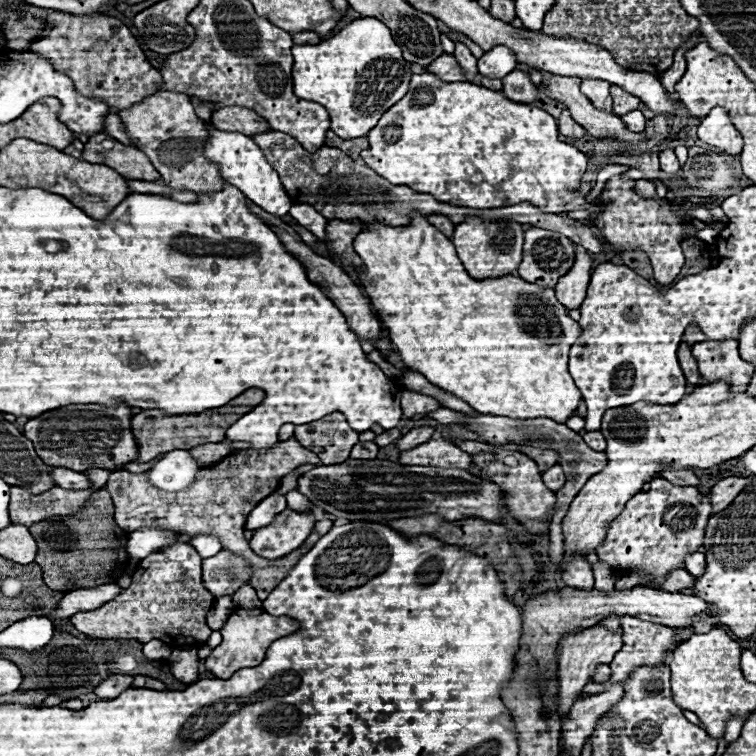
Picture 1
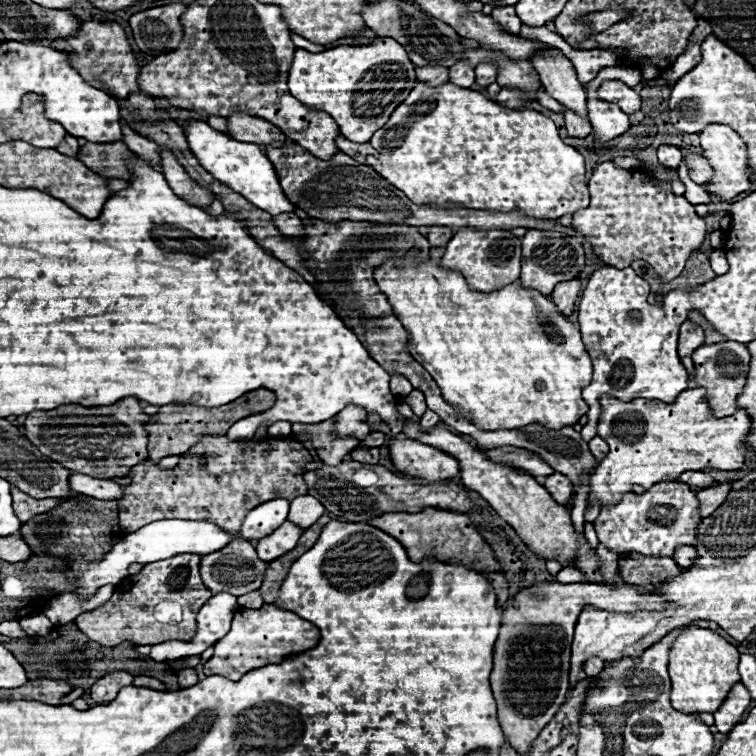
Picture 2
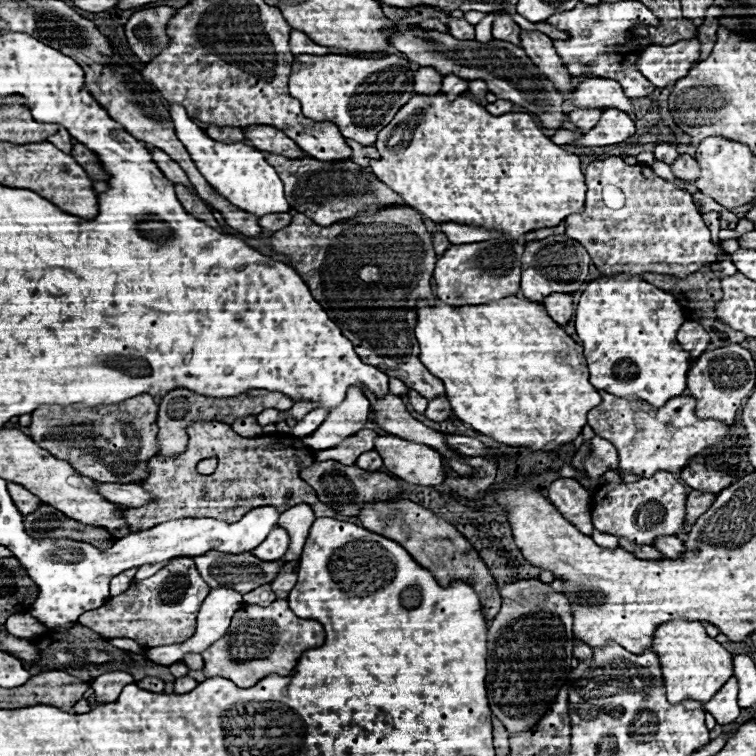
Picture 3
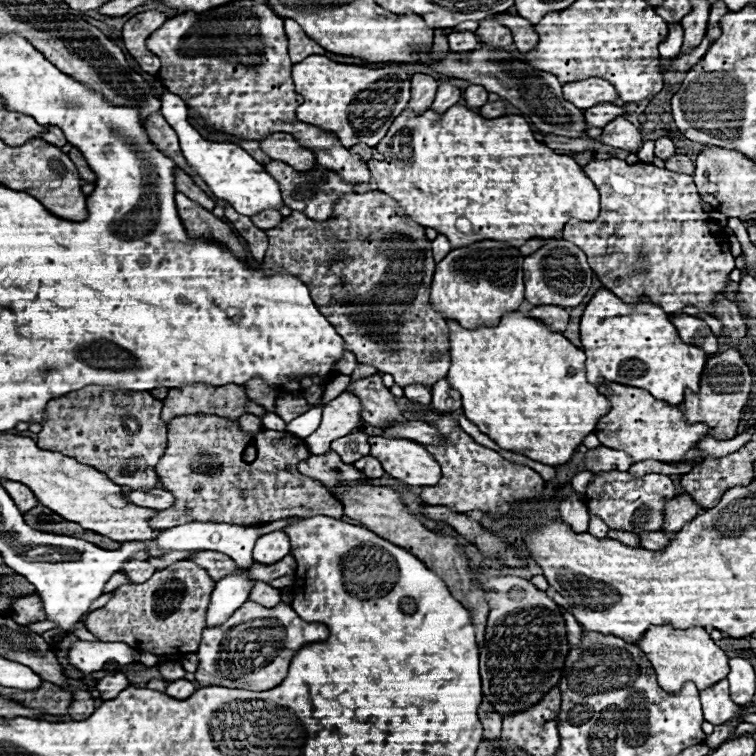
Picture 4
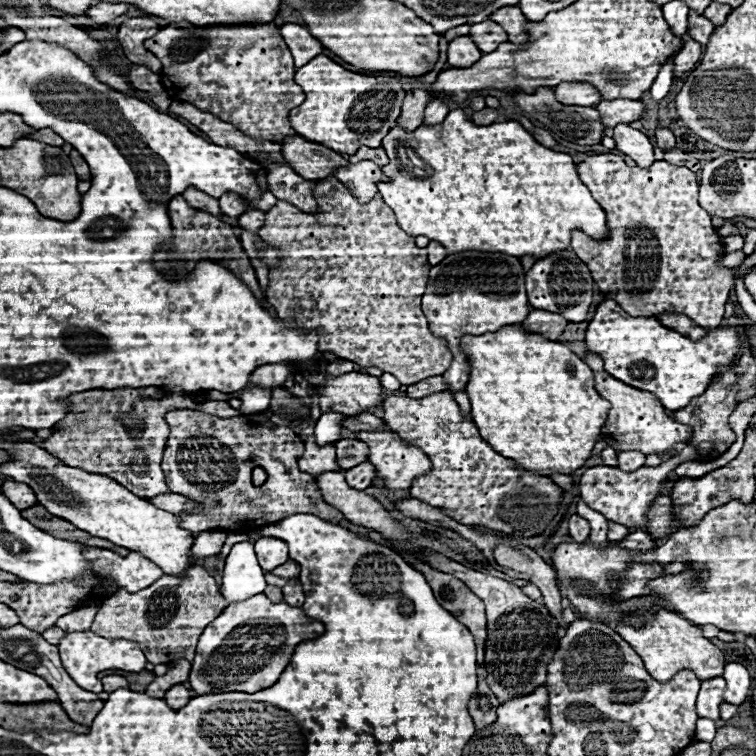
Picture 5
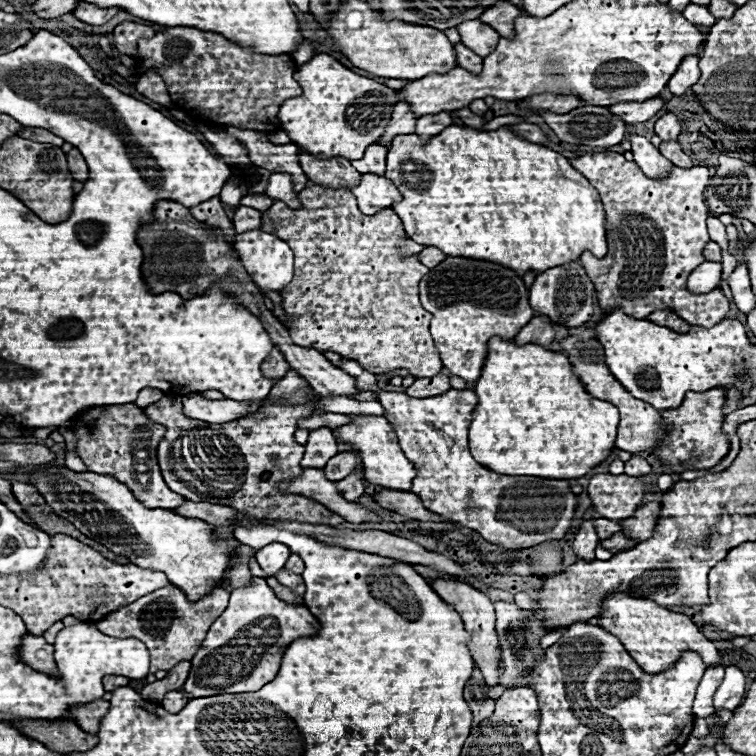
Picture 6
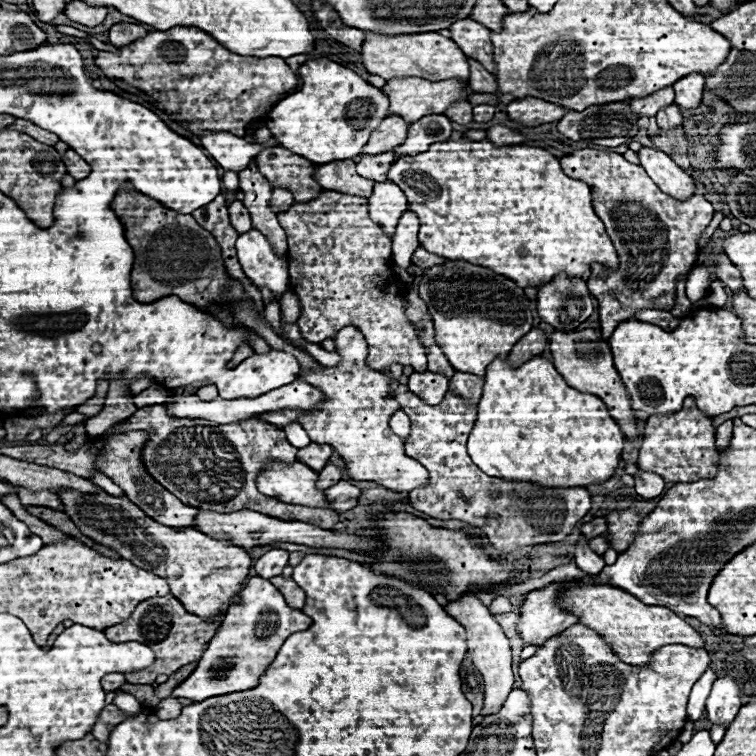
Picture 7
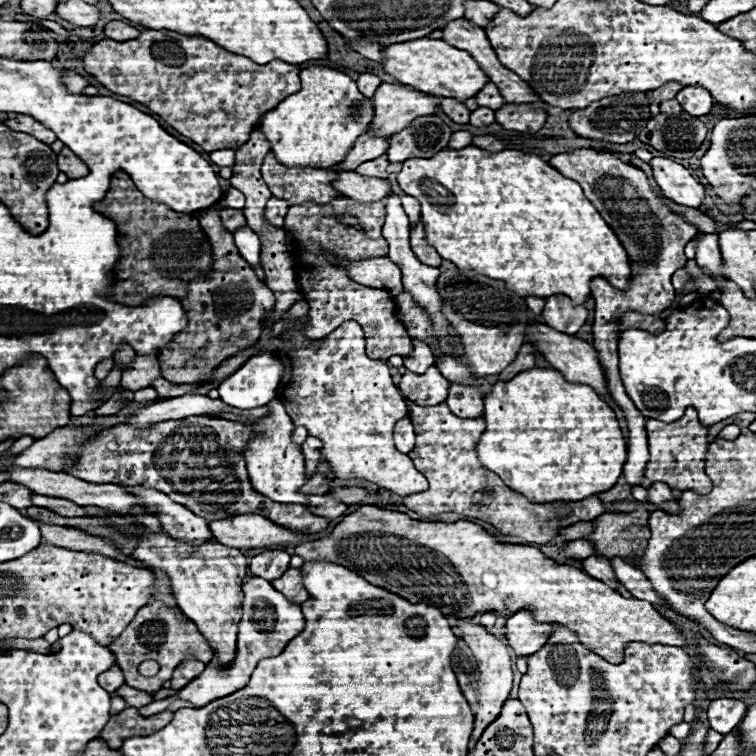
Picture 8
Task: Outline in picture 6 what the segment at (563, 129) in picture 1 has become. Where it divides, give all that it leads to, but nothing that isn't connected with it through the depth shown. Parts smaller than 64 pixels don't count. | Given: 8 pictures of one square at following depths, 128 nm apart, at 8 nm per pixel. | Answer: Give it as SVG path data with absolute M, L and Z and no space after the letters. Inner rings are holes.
M654 98L654 100L644 100L638 104L612 104L610 112L618 118L622 118L626 124L638 124L650 120L662 106L664 98Z

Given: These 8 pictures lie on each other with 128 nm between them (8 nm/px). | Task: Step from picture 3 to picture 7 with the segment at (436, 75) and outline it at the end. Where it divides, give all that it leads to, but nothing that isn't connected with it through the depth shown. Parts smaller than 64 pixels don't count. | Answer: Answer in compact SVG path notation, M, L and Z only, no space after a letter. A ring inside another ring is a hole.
M388 116L378 126L378 130L372 132L368 144L362 148L362 154L390 152L392 148L400 146L406 136L408 136L408 124L400 116Z

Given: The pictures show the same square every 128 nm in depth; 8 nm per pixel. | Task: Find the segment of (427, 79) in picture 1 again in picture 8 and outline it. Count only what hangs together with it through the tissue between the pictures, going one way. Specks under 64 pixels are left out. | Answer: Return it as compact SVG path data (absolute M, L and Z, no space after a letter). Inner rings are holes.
M466 146L462 150L444 148L432 158L410 158L402 162L402 170L396 178L400 188L408 196L414 196L422 206L426 242L436 248L442 260L448 260L462 270L476 270L488 278L504 280L506 288L520 296L548 298L552 294L566 294L574 304L586 302L590 282L596 276L608 278L616 288L628 286L630 266L626 250L612 228L584 196L582 186L562 176L538 154L522 150L492 154L478 146Z

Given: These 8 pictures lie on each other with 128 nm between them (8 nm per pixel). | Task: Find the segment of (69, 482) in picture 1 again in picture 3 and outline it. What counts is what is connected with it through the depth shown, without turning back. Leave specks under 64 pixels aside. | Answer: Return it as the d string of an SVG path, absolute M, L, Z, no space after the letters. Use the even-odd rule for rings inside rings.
M98 482L96 492L100 496L106 496L106 500L120 504L120 506L142 506L150 502L150 494L134 484L114 484L114 482Z

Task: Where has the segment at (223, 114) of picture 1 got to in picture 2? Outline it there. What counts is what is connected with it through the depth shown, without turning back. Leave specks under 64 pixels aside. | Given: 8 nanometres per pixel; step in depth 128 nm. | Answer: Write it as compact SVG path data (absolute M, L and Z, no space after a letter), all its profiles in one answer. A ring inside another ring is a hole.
M234 112L226 118L226 122L228 122L228 134L240 142L254 142L260 146L266 144L282 146L286 142L286 136L274 124L258 116L250 116L246 112Z

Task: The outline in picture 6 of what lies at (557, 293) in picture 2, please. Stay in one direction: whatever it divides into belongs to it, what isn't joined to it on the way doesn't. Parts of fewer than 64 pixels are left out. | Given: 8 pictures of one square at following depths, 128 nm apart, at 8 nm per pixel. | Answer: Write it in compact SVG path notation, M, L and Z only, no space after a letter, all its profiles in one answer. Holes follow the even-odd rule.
M534 316L530 320L530 324L526 324L514 336L514 340L518 340L518 344L540 344L540 346L548 346L554 340L552 320L546 318L546 316Z

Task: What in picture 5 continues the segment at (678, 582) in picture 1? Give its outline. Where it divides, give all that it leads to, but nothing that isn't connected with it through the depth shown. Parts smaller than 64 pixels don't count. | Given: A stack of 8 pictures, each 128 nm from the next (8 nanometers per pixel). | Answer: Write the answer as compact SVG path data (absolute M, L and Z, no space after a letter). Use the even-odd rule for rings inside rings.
M610 524L610 526L608 526L608 540L610 540L610 542L620 542L620 540L624 540L628 534L630 534L630 530L628 530L628 528L622 528L620 524Z

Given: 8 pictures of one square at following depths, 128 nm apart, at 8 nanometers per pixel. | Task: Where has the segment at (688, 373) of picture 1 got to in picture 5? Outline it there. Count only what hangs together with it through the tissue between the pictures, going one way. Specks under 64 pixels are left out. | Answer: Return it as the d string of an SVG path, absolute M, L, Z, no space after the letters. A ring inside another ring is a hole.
M658 314L658 320L660 320L664 326L668 326L668 328L672 328L672 330L676 330L676 332L680 332L682 336L688 336L688 338L692 338L692 340L702 340L702 338L708 334L706 328L698 328L698 324L694 324L694 320L690 320L688 316Z

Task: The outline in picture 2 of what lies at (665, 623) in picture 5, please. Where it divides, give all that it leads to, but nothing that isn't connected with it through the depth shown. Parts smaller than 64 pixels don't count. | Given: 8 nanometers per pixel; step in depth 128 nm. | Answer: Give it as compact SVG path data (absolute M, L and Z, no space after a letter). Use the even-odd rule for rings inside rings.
M690 628L682 632L672 648L670 648L670 678L672 678L672 706L680 712L694 714L694 712L710 712L714 714L722 702L726 700L728 692L736 682L738 676L738 650L730 642L726 642L718 632L706 628Z

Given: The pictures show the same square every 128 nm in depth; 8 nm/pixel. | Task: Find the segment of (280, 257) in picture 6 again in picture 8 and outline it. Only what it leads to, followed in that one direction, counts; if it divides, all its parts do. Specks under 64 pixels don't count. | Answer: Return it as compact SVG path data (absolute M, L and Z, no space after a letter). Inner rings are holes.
M244 226L234 232L234 240L236 240L236 246L238 246L242 258L254 268L260 266L260 238L258 238L258 234L252 232L248 226Z

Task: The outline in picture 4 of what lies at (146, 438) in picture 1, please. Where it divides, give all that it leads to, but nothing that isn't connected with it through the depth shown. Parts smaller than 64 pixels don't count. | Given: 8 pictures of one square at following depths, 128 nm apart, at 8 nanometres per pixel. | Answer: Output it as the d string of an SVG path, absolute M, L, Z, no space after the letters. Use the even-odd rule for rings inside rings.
M190 384L180 388L170 388L164 408L162 420L170 422L176 416L184 414L214 414L228 420L238 420L246 414L246 404L250 402L244 386L204 386Z

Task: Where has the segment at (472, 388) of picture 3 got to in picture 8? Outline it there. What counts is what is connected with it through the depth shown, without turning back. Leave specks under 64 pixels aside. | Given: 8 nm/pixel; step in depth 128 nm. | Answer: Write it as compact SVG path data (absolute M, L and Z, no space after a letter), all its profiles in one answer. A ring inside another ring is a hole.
M530 368L512 380L498 380L492 384L490 394L484 398L484 420L486 430L476 444L480 464L532 502L584 500L592 494L610 490L622 474L626 440L612 408L590 386L574 386L566 382L558 370Z

